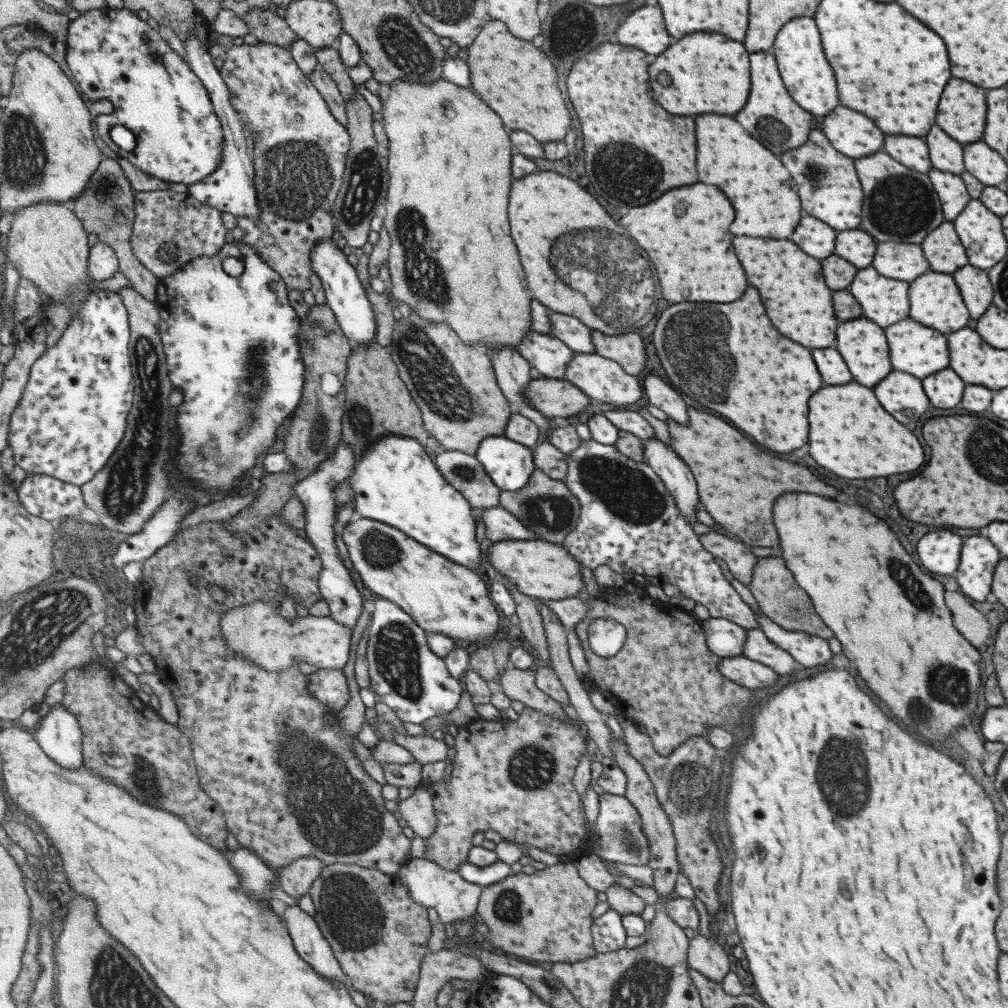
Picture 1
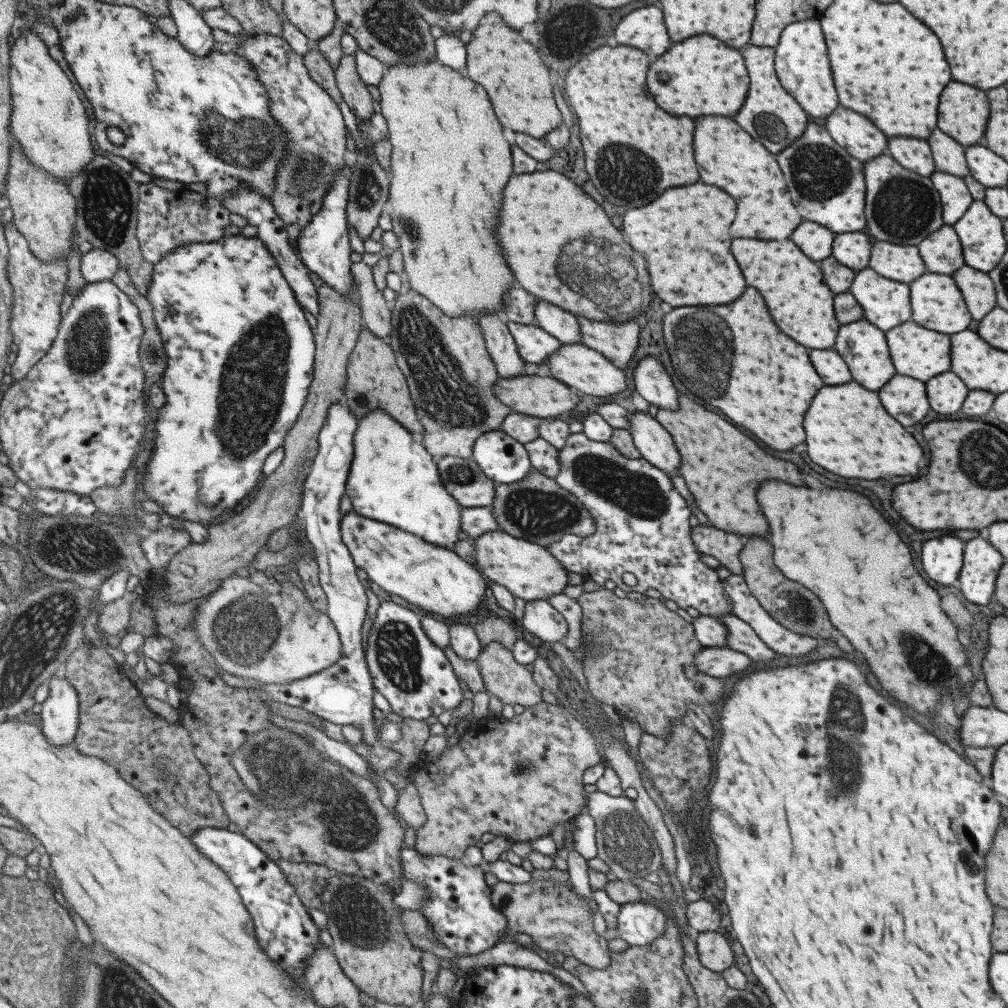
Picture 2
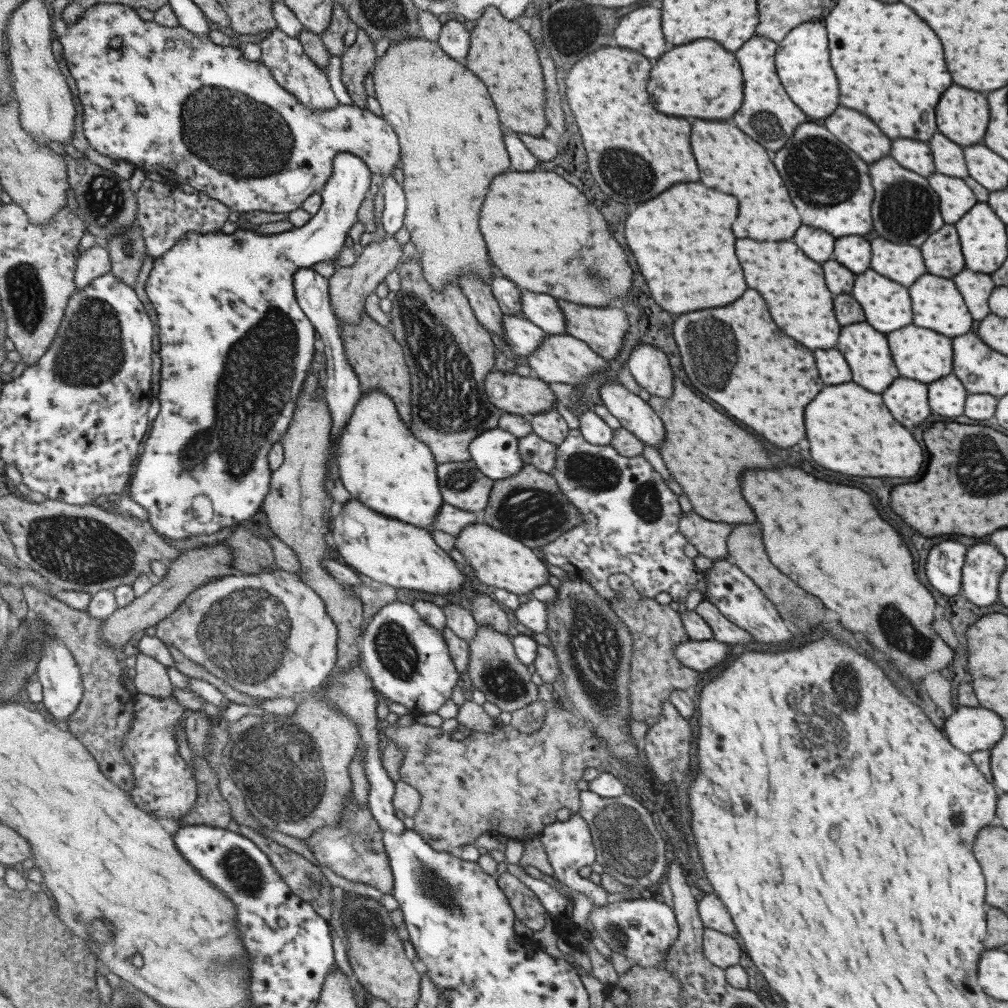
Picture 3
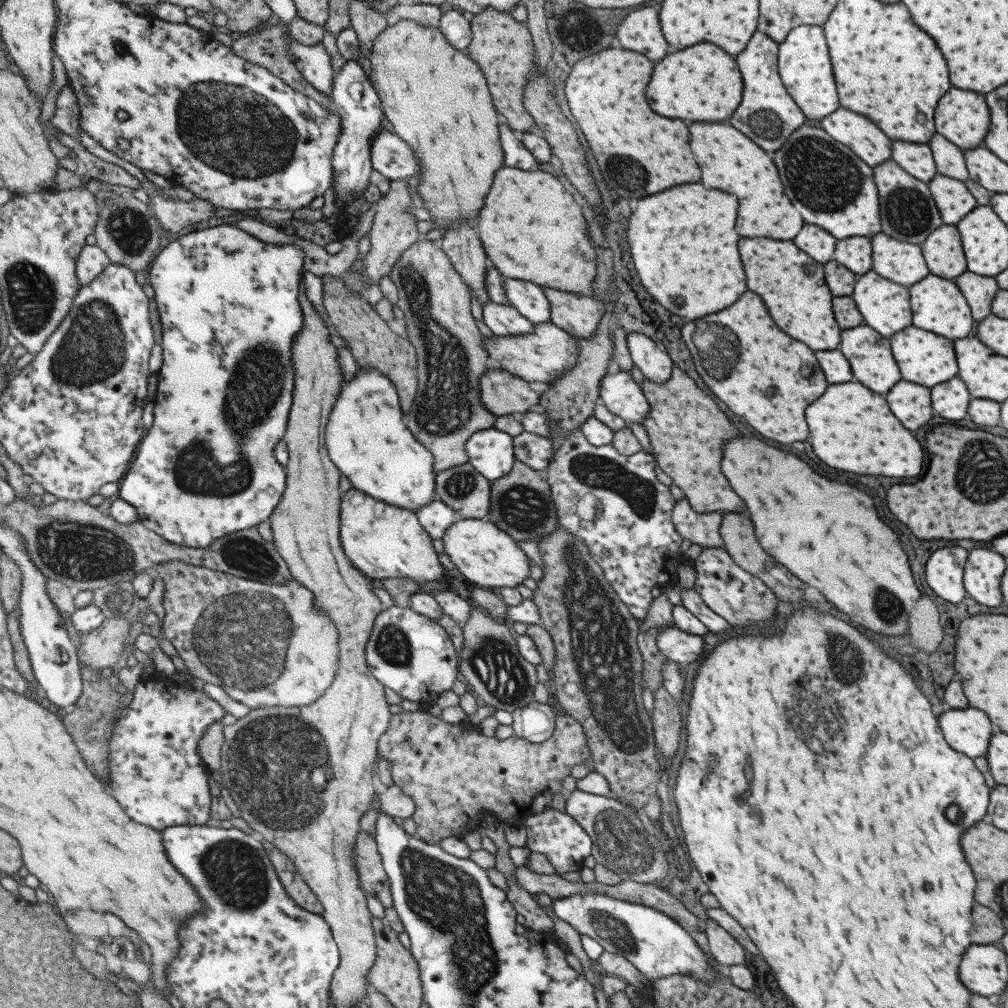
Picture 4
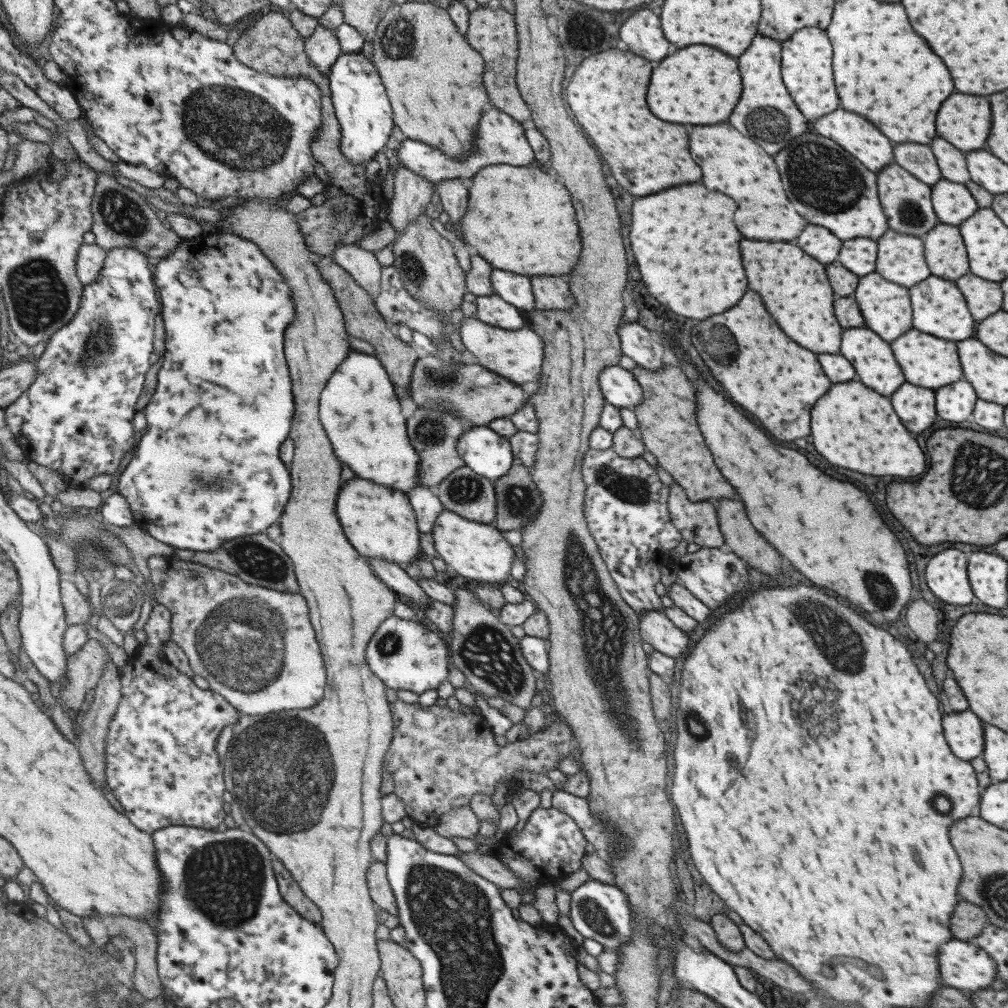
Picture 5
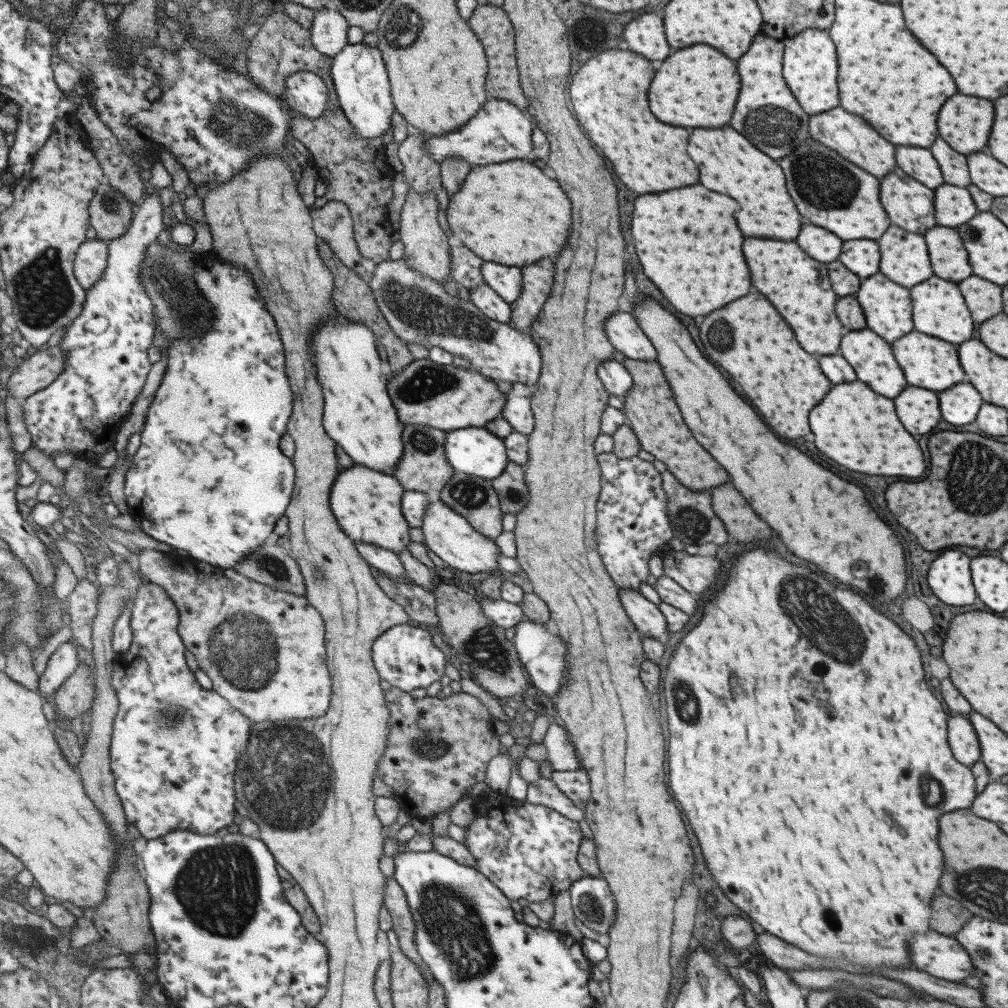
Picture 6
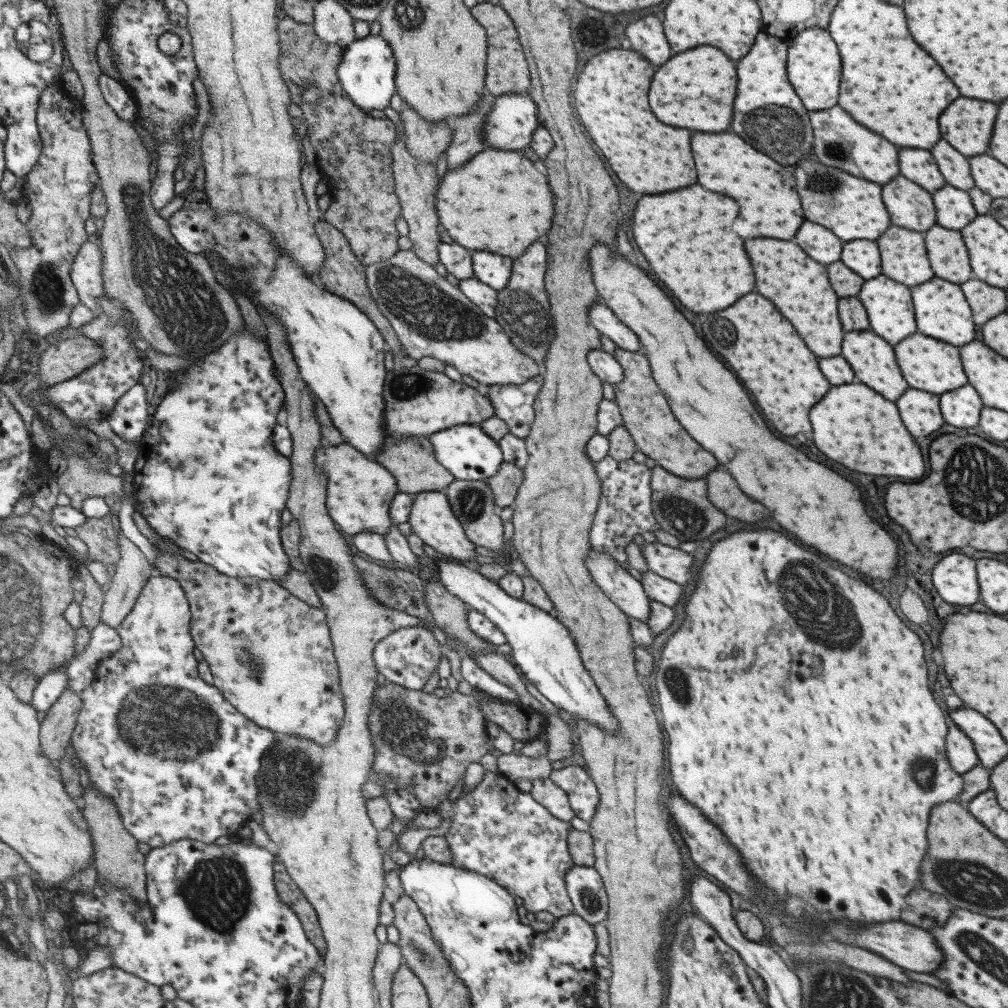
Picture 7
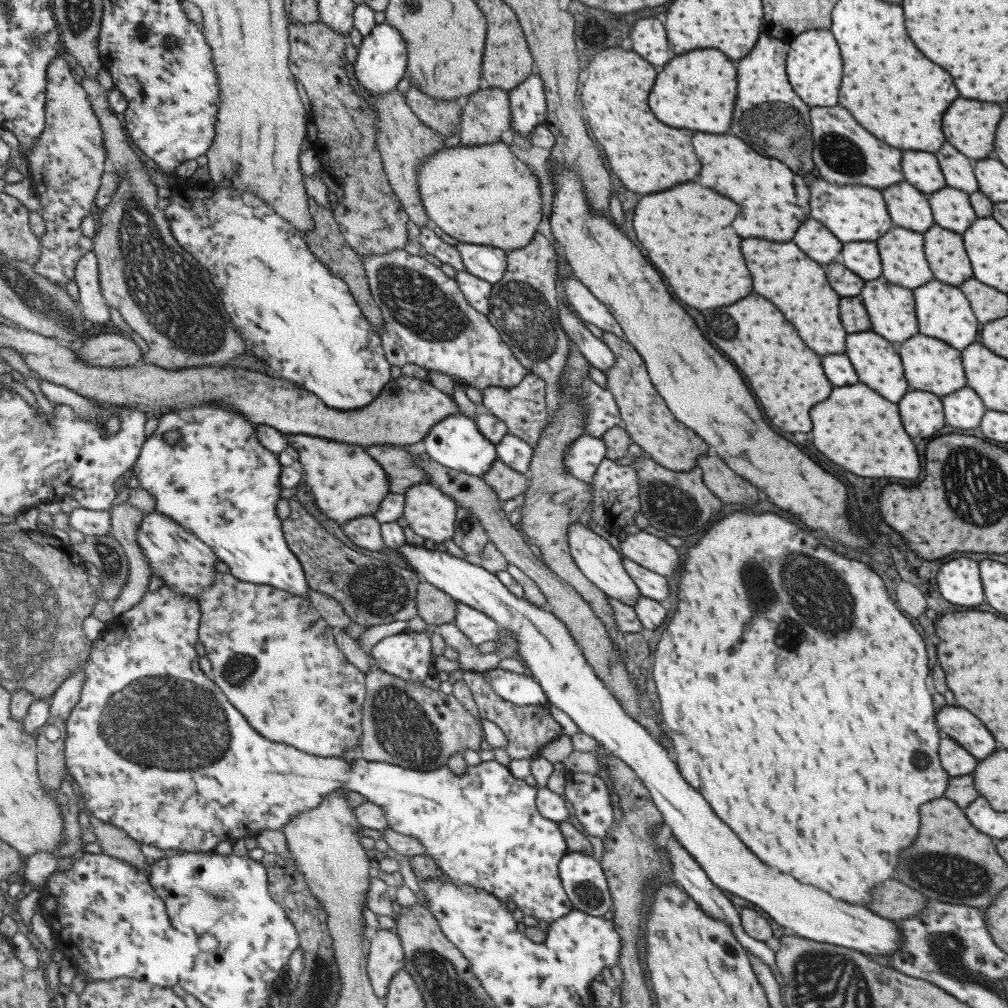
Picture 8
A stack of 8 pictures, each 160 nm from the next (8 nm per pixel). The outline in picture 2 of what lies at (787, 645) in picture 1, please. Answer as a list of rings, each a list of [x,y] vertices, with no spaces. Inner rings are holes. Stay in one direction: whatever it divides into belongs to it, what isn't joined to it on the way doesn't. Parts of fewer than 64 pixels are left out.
[[[730,573],[722,580],[722,591],[728,598],[727,603],[730,603],[730,614],[740,618],[743,622],[749,625],[761,642],[763,642],[763,644],[776,655],[802,657],[812,652],[818,644],[817,640],[790,632],[790,630],[780,626],[775,619],[772,619],[771,616],[765,612],[765,609],[758,603],[758,600],[750,593],[742,575]]]

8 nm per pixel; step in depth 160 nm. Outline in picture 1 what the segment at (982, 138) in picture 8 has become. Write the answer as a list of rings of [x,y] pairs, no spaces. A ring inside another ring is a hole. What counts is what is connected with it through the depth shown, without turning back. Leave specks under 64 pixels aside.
[[[951,78],[943,88],[935,124],[961,144],[979,140],[985,124],[983,90]]]

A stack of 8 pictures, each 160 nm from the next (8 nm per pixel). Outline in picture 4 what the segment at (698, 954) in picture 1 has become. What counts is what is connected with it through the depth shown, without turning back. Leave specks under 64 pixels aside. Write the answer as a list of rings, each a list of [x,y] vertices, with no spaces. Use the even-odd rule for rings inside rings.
[[[709,918],[702,923],[709,946],[708,953],[720,968],[744,963],[744,948],[726,930]]]

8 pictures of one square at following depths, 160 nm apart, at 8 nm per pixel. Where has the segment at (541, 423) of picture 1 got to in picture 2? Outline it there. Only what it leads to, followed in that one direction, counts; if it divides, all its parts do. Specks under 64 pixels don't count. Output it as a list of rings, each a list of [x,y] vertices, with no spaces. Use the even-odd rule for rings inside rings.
[[[483,313],[477,321],[486,337],[487,352],[495,361],[501,378],[517,377],[525,361],[518,355],[517,345],[501,314]]]

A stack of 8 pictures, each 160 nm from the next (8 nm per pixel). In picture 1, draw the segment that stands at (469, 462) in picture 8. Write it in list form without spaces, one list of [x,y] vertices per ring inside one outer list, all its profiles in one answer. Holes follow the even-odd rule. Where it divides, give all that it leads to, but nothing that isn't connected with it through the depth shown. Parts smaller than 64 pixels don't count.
[[[503,434],[486,436],[475,455],[500,490],[525,487],[534,472],[533,450]]]

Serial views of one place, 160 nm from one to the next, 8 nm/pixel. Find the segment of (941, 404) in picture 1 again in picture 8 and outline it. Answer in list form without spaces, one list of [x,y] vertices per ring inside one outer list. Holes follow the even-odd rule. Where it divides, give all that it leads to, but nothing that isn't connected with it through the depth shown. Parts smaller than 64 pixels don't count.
[[[961,388],[959,392],[941,398],[941,402],[945,424],[961,430],[977,428],[982,414],[986,411],[982,400],[979,400],[979,396],[975,398],[975,392],[971,392],[971,388]]]

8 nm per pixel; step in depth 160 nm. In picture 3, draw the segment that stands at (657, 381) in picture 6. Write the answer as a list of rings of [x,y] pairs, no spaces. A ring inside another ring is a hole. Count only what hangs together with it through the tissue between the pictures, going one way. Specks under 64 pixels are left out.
[[[676,375],[673,376],[671,394],[667,398],[651,395],[648,405],[664,428],[665,438],[658,446],[663,464],[681,486],[683,494],[689,498],[692,511],[705,520],[730,525],[755,522],[751,508],[739,494],[737,476],[745,468],[771,466],[771,460],[767,458],[761,444],[751,438],[751,434],[735,426],[733,420],[725,418],[713,410],[711,404],[695,396]]]

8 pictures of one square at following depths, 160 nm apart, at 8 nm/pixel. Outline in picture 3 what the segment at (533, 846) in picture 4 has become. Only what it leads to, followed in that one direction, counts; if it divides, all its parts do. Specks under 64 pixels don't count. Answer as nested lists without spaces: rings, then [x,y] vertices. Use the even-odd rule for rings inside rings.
[[[577,814],[569,815],[565,821],[551,821],[543,827],[541,834],[537,836],[538,841],[544,846],[548,863],[553,869],[552,876],[560,883],[575,893],[582,893],[587,896],[592,903],[592,908],[601,908],[607,903],[604,889],[577,875],[578,868],[589,866],[595,861],[595,851],[591,840],[590,828],[587,823]]]

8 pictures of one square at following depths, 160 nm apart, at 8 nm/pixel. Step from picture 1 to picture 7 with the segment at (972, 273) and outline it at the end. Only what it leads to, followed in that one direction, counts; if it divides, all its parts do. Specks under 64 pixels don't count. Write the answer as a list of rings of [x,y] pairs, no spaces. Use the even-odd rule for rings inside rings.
[[[970,278],[961,284],[961,292],[965,294],[965,300],[971,306],[975,324],[983,324],[1005,310],[1005,294],[999,288],[991,288],[979,280]]]

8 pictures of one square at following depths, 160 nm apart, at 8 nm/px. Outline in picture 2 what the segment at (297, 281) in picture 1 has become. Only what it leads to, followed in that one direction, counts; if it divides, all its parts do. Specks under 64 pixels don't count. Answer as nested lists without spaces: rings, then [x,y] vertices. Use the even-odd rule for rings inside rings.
[[[267,33],[249,36],[244,41],[243,53],[256,68],[263,84],[266,84],[271,99],[272,115],[280,122],[286,132],[286,137],[290,140],[289,145],[287,145],[287,157],[283,159],[283,165],[277,171],[275,193],[272,194],[270,200],[275,206],[279,218],[287,226],[297,224],[303,230],[313,220],[313,216],[309,212],[311,204],[313,202],[322,203],[324,196],[331,192],[331,186],[335,184],[337,172],[343,170],[343,167],[346,166],[345,154],[347,154],[347,149],[352,149],[341,108],[339,108],[339,103],[330,95],[330,92],[310,75],[304,56],[295,52],[285,36]]]

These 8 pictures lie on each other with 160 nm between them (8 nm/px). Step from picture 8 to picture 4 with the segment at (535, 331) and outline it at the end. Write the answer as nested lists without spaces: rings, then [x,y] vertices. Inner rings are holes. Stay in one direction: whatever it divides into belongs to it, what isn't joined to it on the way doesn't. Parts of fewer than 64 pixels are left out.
[[[540,287],[547,299],[550,317],[555,326],[578,339],[590,337],[596,329],[605,304],[591,296]]]

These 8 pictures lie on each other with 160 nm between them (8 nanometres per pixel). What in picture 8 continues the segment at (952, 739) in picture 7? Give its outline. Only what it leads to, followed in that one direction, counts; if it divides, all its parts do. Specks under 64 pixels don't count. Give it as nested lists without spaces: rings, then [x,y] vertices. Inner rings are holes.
[[[941,735],[938,744],[939,763],[949,777],[959,777],[974,771],[975,760],[966,750],[963,752],[963,748],[954,740]]]

